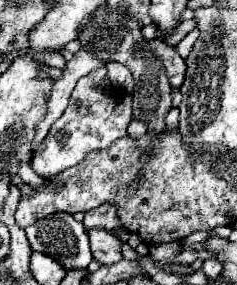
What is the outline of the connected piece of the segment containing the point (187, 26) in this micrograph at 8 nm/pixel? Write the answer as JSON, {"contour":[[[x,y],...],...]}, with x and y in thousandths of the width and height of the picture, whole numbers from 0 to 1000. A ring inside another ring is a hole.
{"contour":[[[823,67],[768,74],[747,98],[705,130],[700,151],[738,168],[747,154],[827,95]]]}

